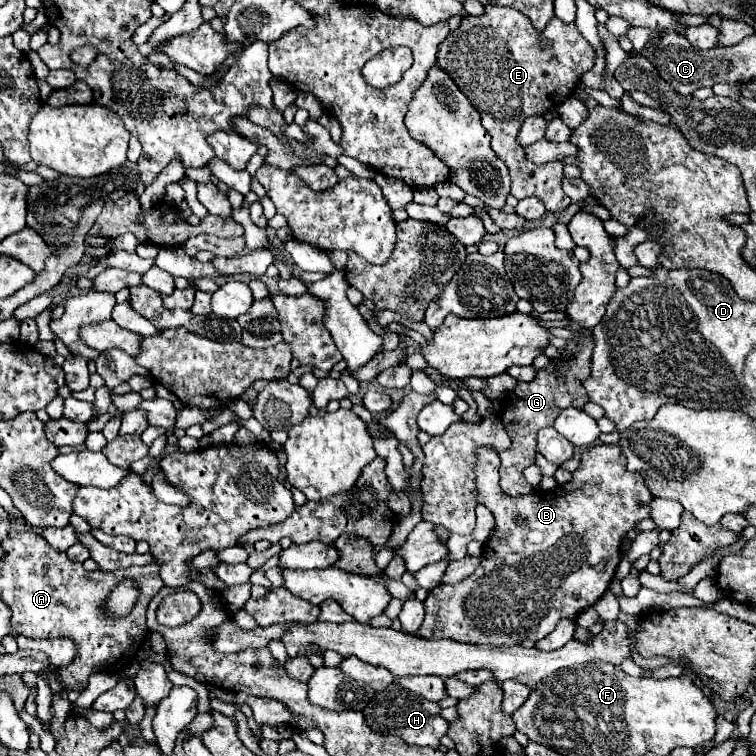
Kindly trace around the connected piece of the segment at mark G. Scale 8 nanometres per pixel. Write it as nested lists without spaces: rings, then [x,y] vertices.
[[[572,322],[570,330],[574,338],[564,348],[566,354],[572,356],[570,362],[556,362],[550,370],[538,370],[536,378],[532,382],[518,382],[516,390],[510,394],[510,398],[504,402],[504,410],[500,412],[500,420],[506,428],[506,432],[512,438],[512,446],[506,452],[500,452],[500,488],[504,494],[510,494],[512,498],[530,494],[534,488],[524,478],[524,468],[534,462],[536,456],[536,434],[542,428],[548,428],[554,424],[556,414],[568,406],[582,408],[588,402],[586,390],[582,386],[582,380],[590,376],[590,356],[594,348],[594,338],[582,338],[578,334],[578,324]]]

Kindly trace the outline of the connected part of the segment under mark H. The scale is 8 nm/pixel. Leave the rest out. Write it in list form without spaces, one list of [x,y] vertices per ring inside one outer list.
[[[392,682],[386,690],[378,692],[372,702],[362,710],[364,718],[368,722],[368,726],[376,732],[376,734],[392,734],[402,738],[406,744],[414,744],[414,746],[430,746],[430,748],[438,748],[440,746],[440,738],[448,732],[448,722],[440,716],[440,704],[438,702],[428,702],[422,696],[416,696],[408,690],[404,690],[398,682]]]

